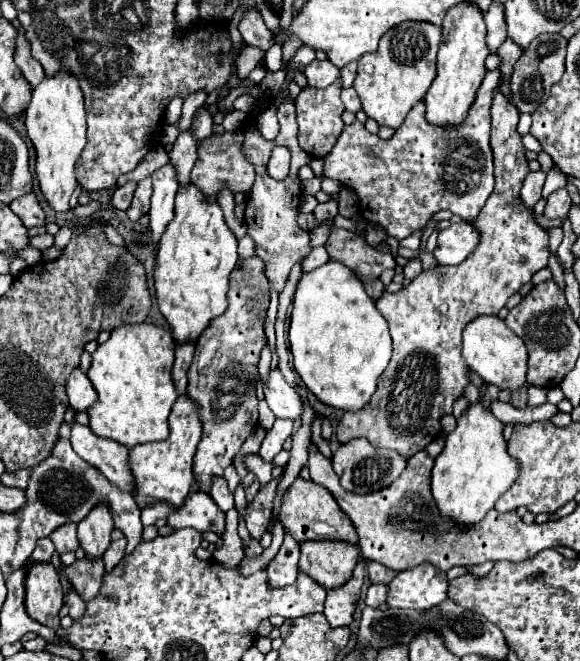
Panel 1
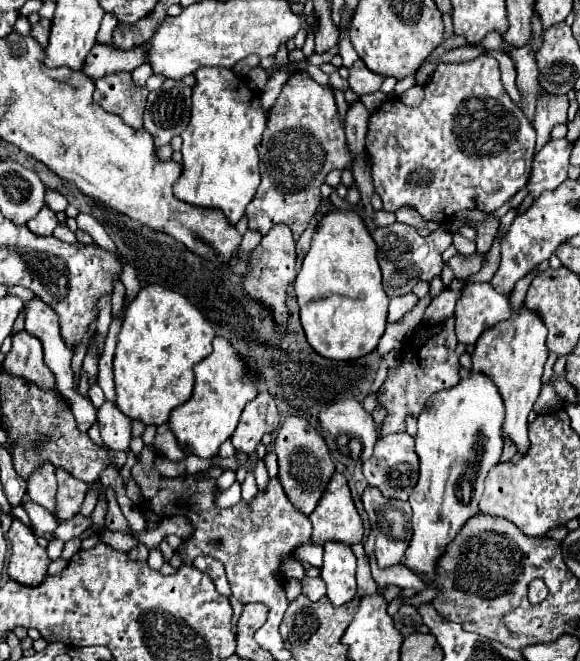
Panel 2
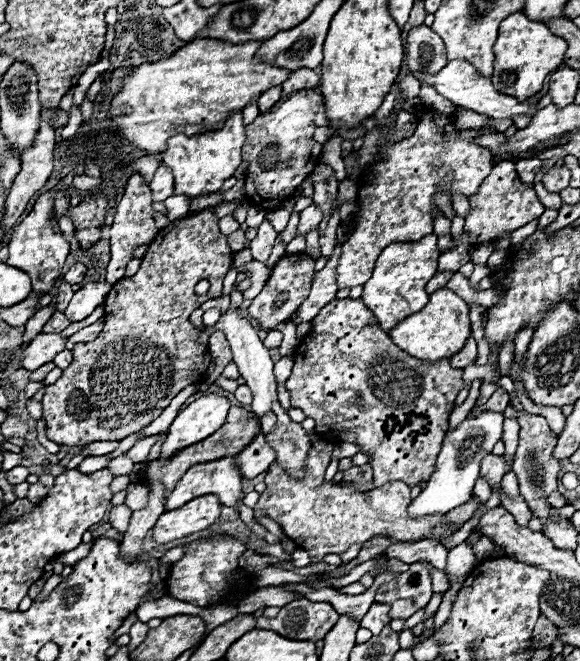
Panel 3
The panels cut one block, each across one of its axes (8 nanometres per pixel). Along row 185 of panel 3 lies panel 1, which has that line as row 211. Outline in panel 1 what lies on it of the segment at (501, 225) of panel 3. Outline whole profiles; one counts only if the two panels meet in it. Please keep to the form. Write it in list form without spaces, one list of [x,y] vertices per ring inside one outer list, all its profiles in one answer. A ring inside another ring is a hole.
[[[498,86],[492,100],[492,152],[494,152],[494,172],[496,172],[496,188],[480,212],[480,218],[474,220],[476,228],[480,228],[480,246],[468,260],[456,266],[436,266],[432,270],[422,270],[408,286],[390,294],[384,292],[376,300],[376,308],[388,320],[390,336],[394,344],[394,354],[378,380],[378,390],[370,398],[370,402],[356,412],[346,412],[336,428],[338,442],[348,442],[352,438],[368,438],[372,446],[378,448],[396,448],[402,456],[414,456],[442,432],[440,416],[452,414],[454,400],[464,392],[468,384],[470,368],[464,364],[460,356],[460,334],[464,326],[482,314],[498,314],[500,308],[506,306],[506,300],[516,294],[526,282],[530,282],[532,274],[542,270],[548,264],[548,234],[542,226],[538,226],[532,218],[532,212],[524,212],[520,204],[520,188],[524,178],[528,176],[528,160],[526,148],[522,146],[522,138],[516,132],[520,112],[514,104],[502,94]]]

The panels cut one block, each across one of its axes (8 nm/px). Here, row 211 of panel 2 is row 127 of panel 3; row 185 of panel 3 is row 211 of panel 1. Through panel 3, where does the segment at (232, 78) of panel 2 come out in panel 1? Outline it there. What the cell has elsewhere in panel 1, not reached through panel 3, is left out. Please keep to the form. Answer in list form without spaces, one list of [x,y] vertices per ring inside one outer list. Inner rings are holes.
[[[188,182],[186,186],[180,186],[176,194],[176,212],[172,222],[166,226],[166,232],[162,234],[162,246],[158,246],[158,258],[154,268],[154,280],[156,280],[156,298],[160,312],[168,320],[174,340],[196,340],[200,332],[208,326],[208,322],[216,316],[220,316],[228,308],[228,276],[234,270],[238,262],[238,240],[234,232],[228,228],[222,208],[218,202],[208,202],[208,196],[204,190],[200,190],[196,184]]]

